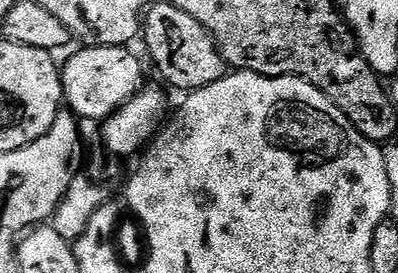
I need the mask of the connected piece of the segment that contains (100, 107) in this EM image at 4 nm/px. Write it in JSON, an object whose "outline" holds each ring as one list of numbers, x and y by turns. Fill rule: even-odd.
{"outline":[[82,46,77,50,81,51,75,52,61,67,65,103,78,120,106,121,142,90,145,71,129,47]]}

